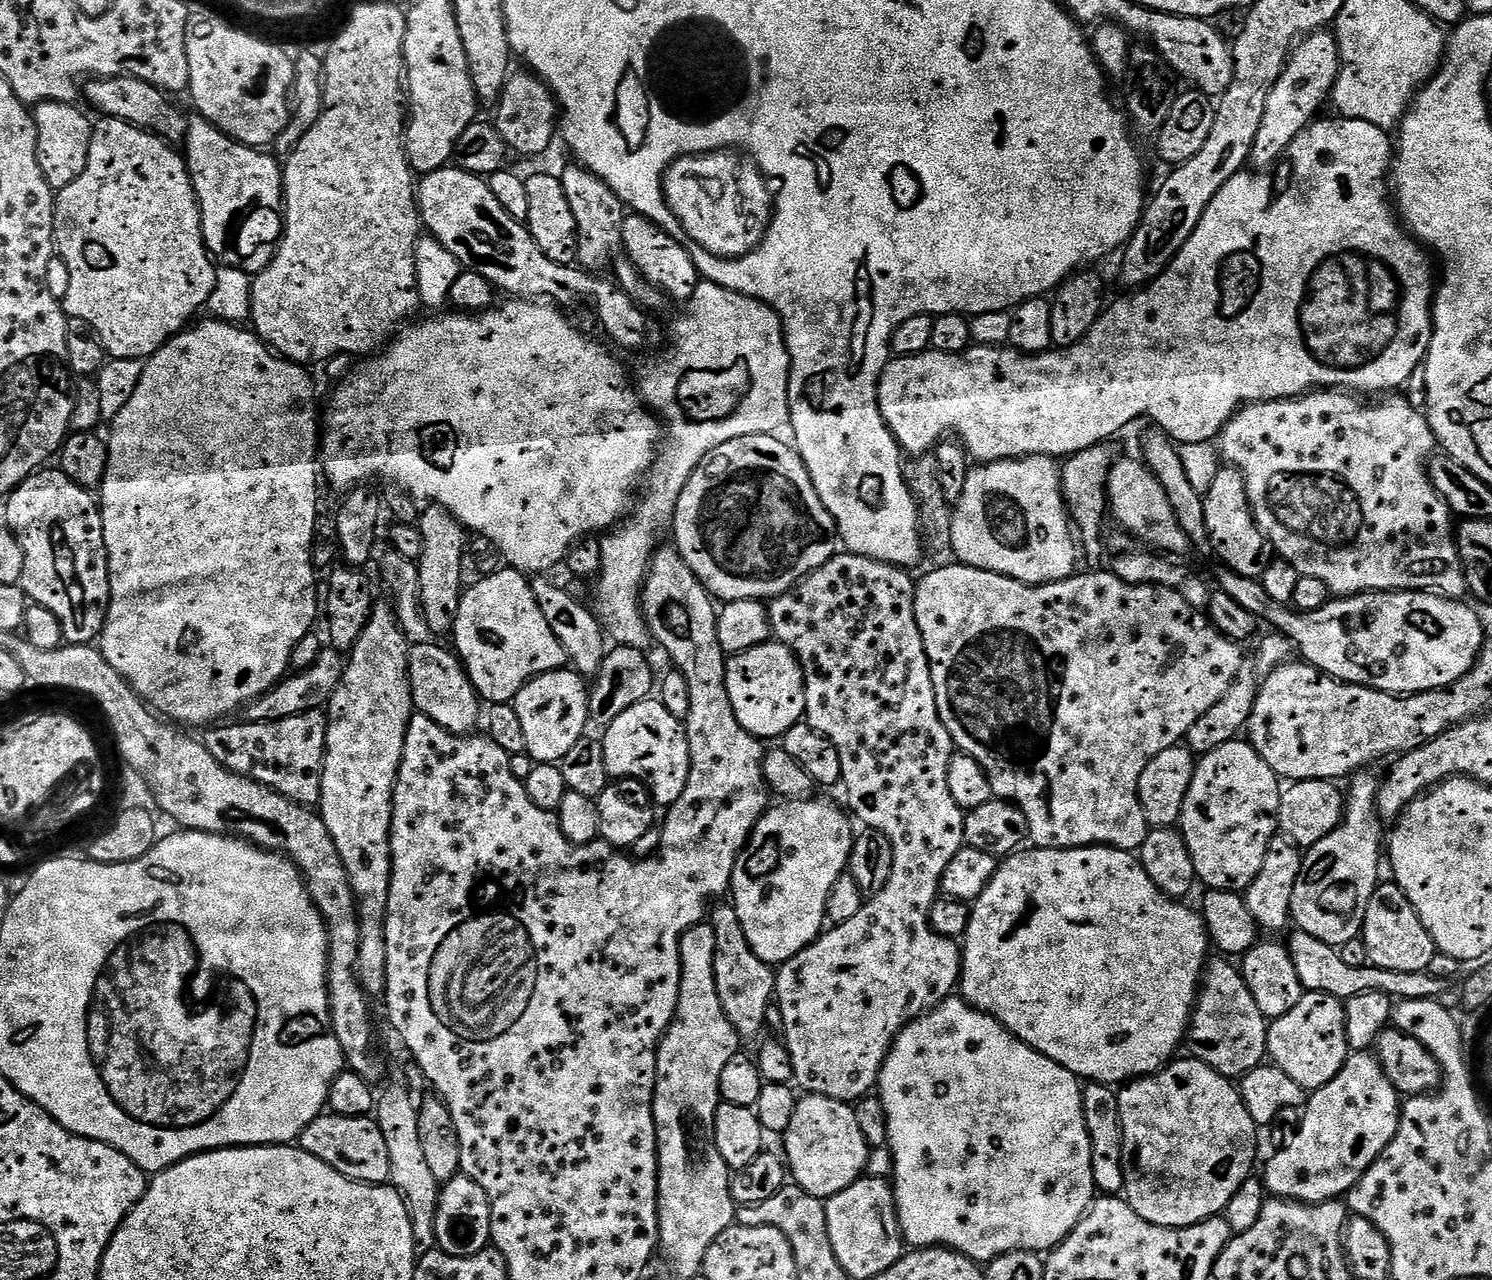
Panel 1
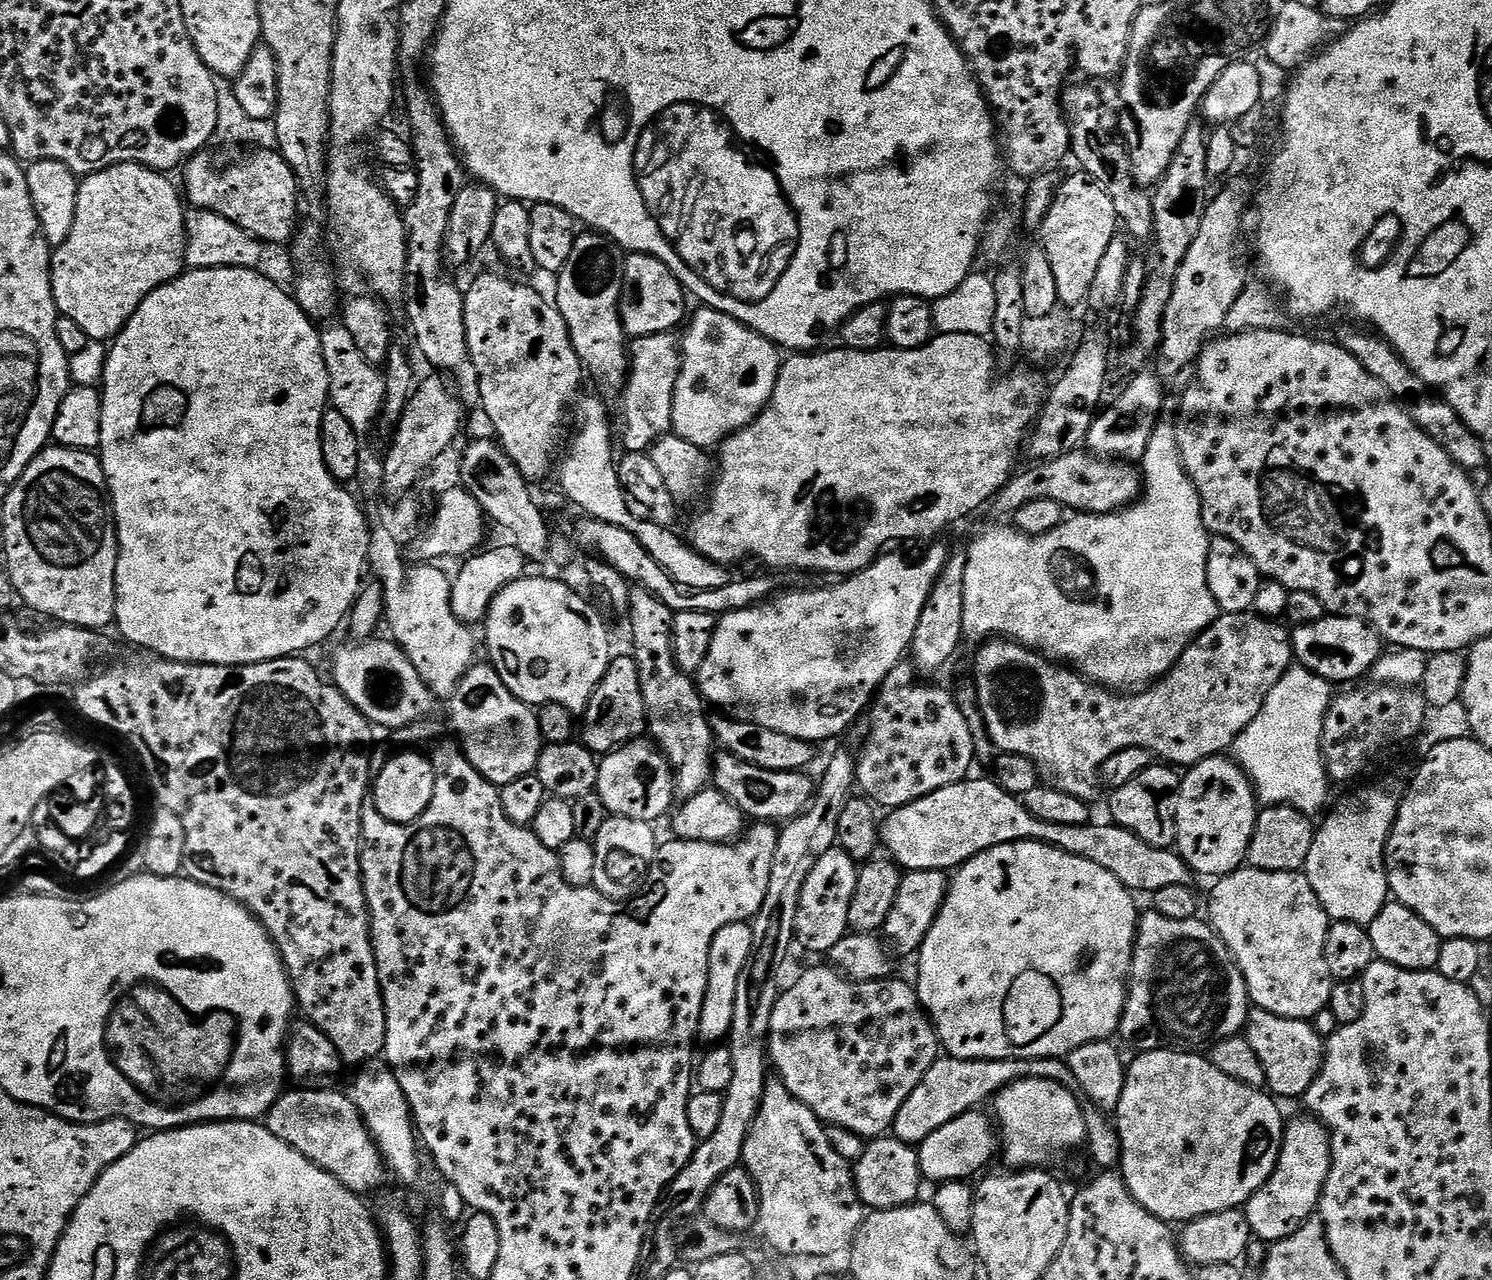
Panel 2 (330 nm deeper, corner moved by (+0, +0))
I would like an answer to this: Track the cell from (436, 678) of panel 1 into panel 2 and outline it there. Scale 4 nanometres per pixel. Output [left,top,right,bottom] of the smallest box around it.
[447,663,542,786]

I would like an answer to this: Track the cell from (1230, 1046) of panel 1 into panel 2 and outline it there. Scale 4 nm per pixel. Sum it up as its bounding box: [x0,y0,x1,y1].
[1119,910,1249,1053]

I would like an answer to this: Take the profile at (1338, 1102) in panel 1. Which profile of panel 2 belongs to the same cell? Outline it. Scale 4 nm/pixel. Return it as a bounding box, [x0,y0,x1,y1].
[1243,1116,1332,1242]

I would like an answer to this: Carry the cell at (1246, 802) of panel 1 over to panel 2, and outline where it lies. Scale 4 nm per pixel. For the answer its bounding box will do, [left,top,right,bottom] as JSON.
[1175,755,1258,878]

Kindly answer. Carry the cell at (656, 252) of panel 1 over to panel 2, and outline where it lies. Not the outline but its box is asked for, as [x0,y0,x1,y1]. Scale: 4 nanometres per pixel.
[620,252,686,337]

